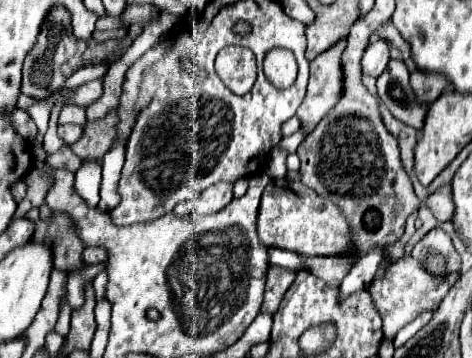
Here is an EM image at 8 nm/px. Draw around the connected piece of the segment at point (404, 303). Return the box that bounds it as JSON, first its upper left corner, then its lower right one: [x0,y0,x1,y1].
[367,257,453,339]

